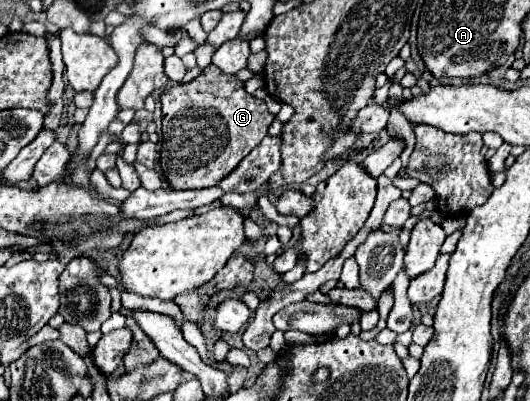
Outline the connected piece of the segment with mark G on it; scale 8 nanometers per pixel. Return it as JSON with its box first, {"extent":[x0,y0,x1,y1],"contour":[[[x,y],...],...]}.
{"extent":[161,65,275,189],"contour":[[[209,65],[191,83],[169,87],[161,93],[163,105],[163,135],[161,135],[161,167],[173,189],[203,189],[217,185],[237,163],[251,153],[267,135],[275,115],[265,107],[263,99],[257,99],[245,91],[243,81],[235,75],[227,75],[221,69]]]}

